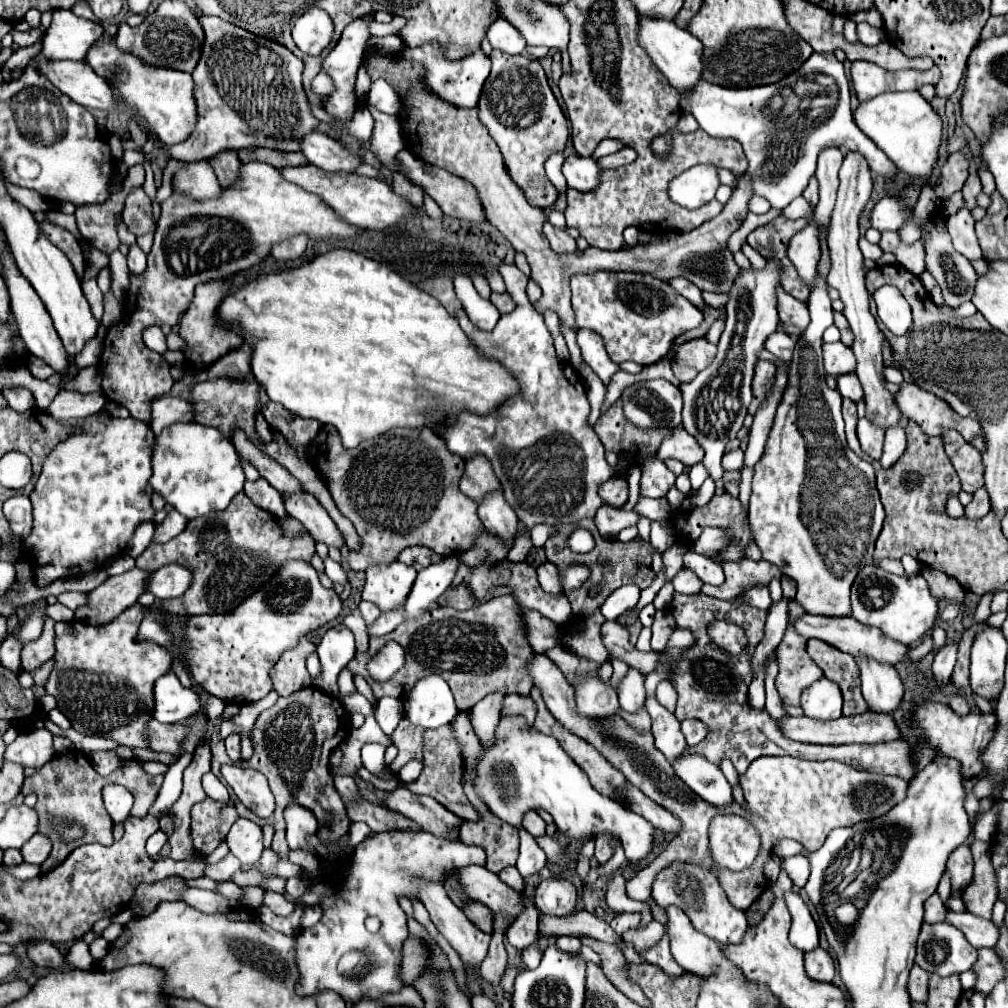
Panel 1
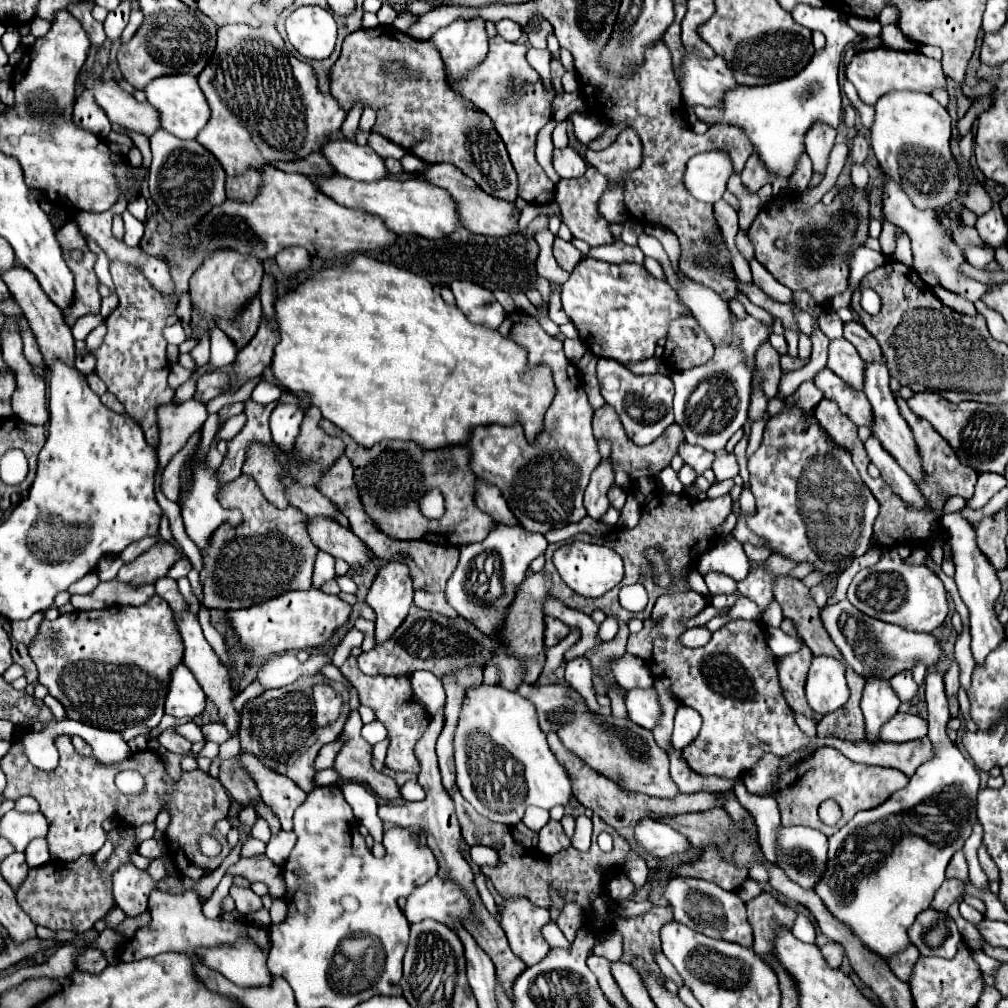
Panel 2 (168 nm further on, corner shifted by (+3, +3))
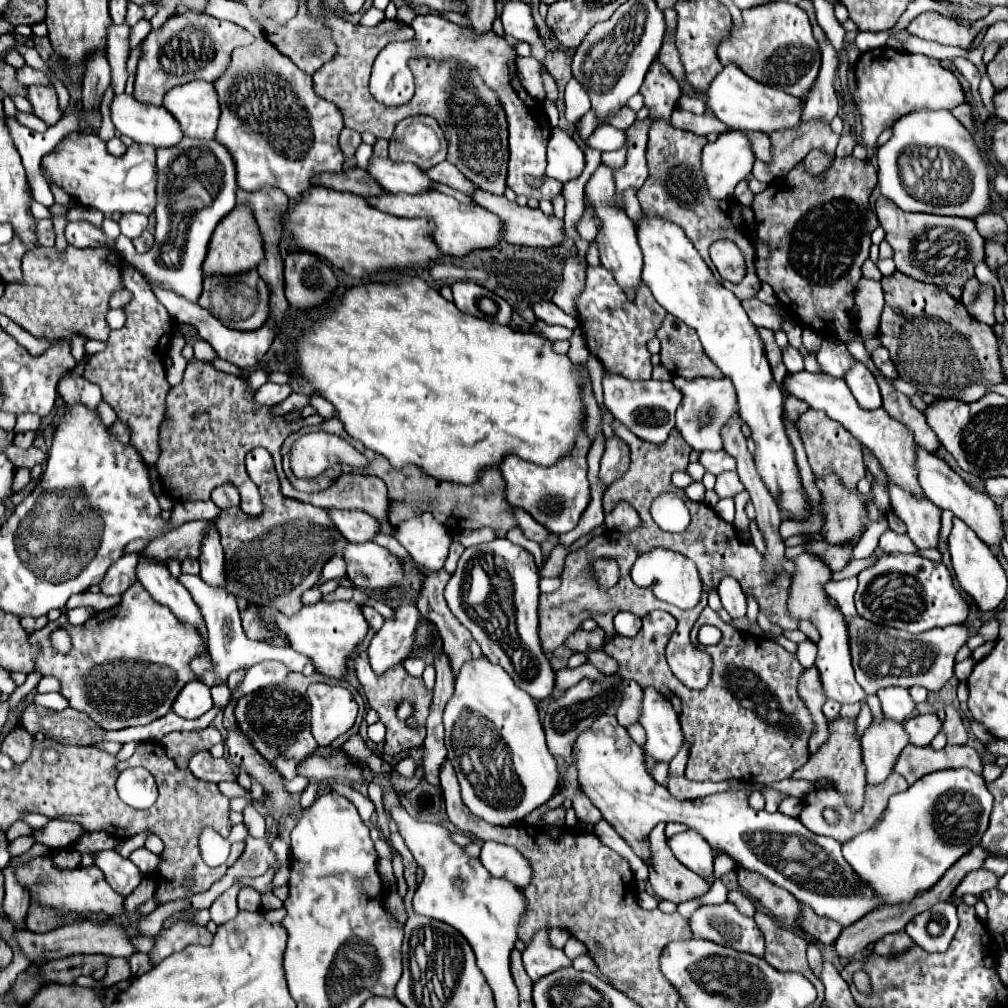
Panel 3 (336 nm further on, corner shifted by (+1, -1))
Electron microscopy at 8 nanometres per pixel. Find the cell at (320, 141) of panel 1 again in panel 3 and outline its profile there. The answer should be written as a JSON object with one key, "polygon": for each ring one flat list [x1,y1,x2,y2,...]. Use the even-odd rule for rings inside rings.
{"polygon":[[373,156,369,160,369,176,385,188,385,192,429,192,431,180,421,172,419,166,407,162,399,164,389,158]]}

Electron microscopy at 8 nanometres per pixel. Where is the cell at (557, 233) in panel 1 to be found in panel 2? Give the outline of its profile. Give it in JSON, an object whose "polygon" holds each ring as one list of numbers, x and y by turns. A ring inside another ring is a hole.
{"polygon":[[555,238,553,254,555,254,557,264,559,264,563,270,567,270,567,272,573,272,575,264,579,264,579,260,583,258,581,252,579,252,571,242,565,242,565,240,561,240,561,238]]}

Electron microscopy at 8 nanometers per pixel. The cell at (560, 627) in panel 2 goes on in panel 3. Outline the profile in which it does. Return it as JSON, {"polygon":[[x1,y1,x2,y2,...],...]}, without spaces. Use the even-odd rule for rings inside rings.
{"polygon":[[595,628,593,632,575,630,575,632,563,642,563,646,569,648,569,650,573,650,573,652,585,652,585,650,589,650,589,648,599,650,601,644,603,644,603,636,605,636,605,634,601,632,601,628]]}

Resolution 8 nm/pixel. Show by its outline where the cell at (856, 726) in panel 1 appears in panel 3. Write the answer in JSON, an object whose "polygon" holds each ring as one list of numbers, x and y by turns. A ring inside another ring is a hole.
{"polygon":[[917,714,903,722,905,732,909,736,909,742,915,746,927,746,941,730,941,720,937,714]]}

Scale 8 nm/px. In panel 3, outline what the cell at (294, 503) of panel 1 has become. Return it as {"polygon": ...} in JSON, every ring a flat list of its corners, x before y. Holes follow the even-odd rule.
{"polygon":[[347,542,343,548,347,578,357,588,387,588,403,580,401,562,375,542]]}

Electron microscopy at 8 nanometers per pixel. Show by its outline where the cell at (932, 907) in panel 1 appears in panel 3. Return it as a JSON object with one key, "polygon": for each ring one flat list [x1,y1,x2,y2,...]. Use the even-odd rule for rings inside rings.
{"polygon":[[979,868,979,870,975,870,975,872,969,872,969,874,961,880,961,884,955,888,955,892,953,892,953,896,951,896,949,902,955,902,955,900,959,900,959,898,965,896,965,894,981,896,985,890,995,888,995,886,997,886,997,880,999,880,999,878,993,876,991,872,987,872,985,868]]}

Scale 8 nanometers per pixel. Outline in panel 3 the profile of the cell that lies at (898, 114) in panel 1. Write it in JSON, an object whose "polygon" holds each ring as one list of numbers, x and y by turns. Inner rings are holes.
{"polygon":[[949,110,909,112,901,116,891,126,891,130,893,136,877,150,879,190,885,198,893,200,905,212,927,212,963,218,977,218,979,214,987,212,989,208,987,166,979,156,979,150,969,130],[921,184,929,200,915,198]]}

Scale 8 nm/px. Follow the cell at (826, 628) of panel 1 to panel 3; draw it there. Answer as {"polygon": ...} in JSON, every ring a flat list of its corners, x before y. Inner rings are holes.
{"polygon":[[861,616,845,618,845,622,849,630,855,678,867,696,877,694,881,688,887,686,923,686,937,692,953,676,955,654,967,642,967,628,963,624,929,630,919,636,909,636,905,630,879,626]]}

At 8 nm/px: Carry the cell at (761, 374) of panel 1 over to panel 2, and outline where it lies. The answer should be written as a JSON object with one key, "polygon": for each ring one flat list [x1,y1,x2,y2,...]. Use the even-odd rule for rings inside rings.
{"polygon":[[763,342,759,346,757,352,757,366,759,366,759,376,763,378,763,392,767,394,767,398,773,398,777,394,777,384,779,384,779,376,781,366,779,366,779,354,775,352,775,348,771,348,769,342]]}

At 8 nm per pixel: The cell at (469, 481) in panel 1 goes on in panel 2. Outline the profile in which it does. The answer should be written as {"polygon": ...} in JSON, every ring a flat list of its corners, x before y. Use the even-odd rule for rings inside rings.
{"polygon":[[477,480,477,494,475,494,477,506,487,512,495,522,499,524,515,524,521,526,519,520,515,520,515,514,509,510,507,502,503,500,499,488,485,484,483,480]]}

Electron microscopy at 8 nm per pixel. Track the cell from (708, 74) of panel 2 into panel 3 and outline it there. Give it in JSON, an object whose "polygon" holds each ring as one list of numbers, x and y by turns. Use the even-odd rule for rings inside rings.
{"polygon":[[727,64,709,84,707,92,707,108,727,126,737,130,761,130,765,134,771,134,775,130,785,130,791,126,797,126,801,122,801,100,793,98,791,94,769,88,761,82,751,80,741,68]]}

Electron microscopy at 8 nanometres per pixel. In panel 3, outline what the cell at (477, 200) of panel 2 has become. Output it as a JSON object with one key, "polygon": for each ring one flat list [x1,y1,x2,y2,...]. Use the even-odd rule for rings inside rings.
{"polygon":[[485,190,473,192,471,200,501,218,501,226,503,226,501,234,505,236,503,240,509,244,533,246,533,248,551,248,551,246,561,244,561,240,563,240,563,222,555,216,549,218,541,210,533,210,529,206,519,206,517,202,509,202,505,196,495,196,495,194,489,194]]}

